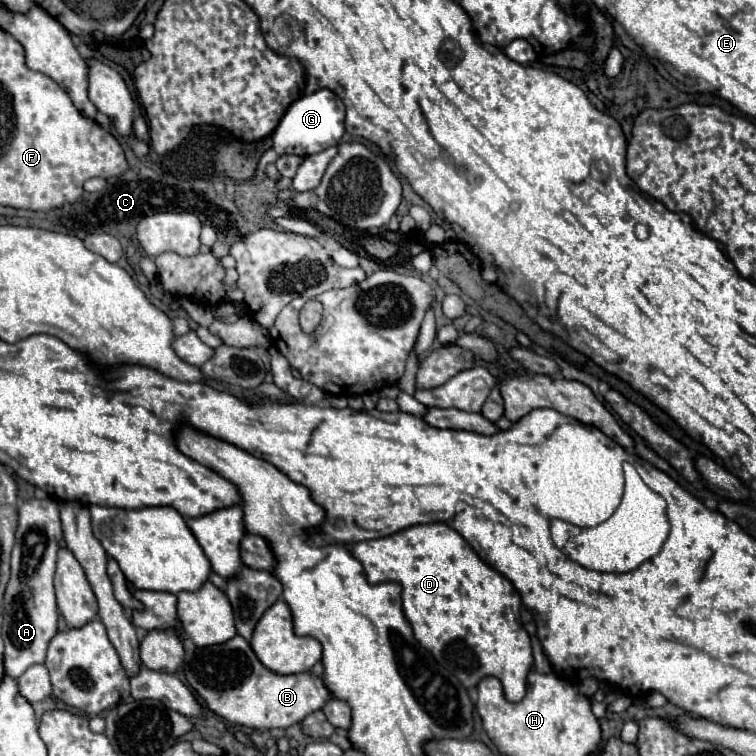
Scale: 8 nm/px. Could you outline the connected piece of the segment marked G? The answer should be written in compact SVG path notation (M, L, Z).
M319 89L311 95L303 95L287 107L277 129L273 131L273 135L271 135L273 151L277 155L293 153L299 157L321 153L323 149L337 145L341 141L341 137L345 133L343 121L345 121L345 107L343 107L343 101L333 91Z

